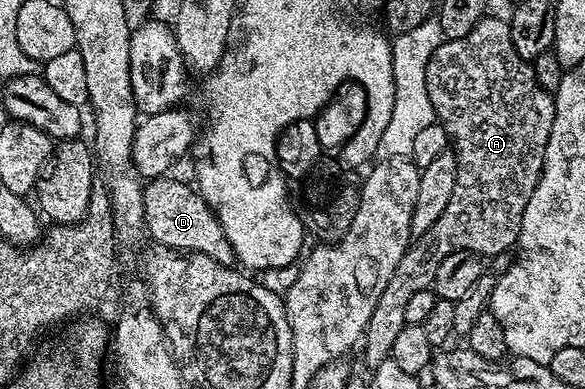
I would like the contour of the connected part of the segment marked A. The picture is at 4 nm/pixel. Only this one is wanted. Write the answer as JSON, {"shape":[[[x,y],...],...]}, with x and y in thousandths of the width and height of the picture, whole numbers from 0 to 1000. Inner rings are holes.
{"shape":[[[827,46],[817,57],[814,75],[807,75],[807,85],[756,108],[732,157],[728,216],[747,314],[762,329],[762,344],[773,360],[773,386],[783,416],[779,486],[773,486],[773,517],[766,517],[766,537],[752,548],[752,568],[713,607],[691,661],[684,661],[684,681],[677,681],[677,702],[670,702],[670,722],[656,733],[656,753],[650,753],[650,774],[643,774],[636,815],[629,815],[615,905],[632,949],[667,920],[670,884],[677,879],[684,846],[696,835],[691,794],[697,771],[711,753],[740,740],[745,692],[752,692],[752,671],[759,671],[759,661],[781,645],[807,645],[814,656],[836,661],[884,627],[896,537],[903,527],[903,506],[909,506],[923,465],[937,352],[944,342],[945,242],[920,216],[911,170],[892,152],[889,136],[882,136],[872,62],[863,46]]]}

